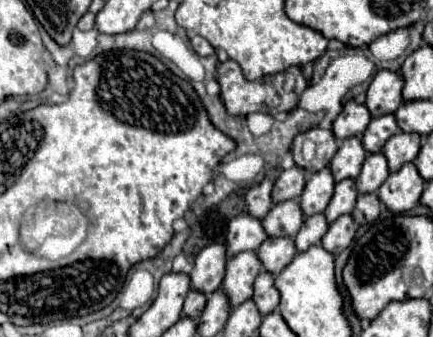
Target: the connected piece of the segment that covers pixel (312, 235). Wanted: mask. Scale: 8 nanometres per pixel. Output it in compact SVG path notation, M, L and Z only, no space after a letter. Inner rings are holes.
M313 214L311 218L305 218L299 234L295 236L297 250L303 252L313 244L321 244L321 238L327 230L329 230L329 222L327 222L325 214Z

